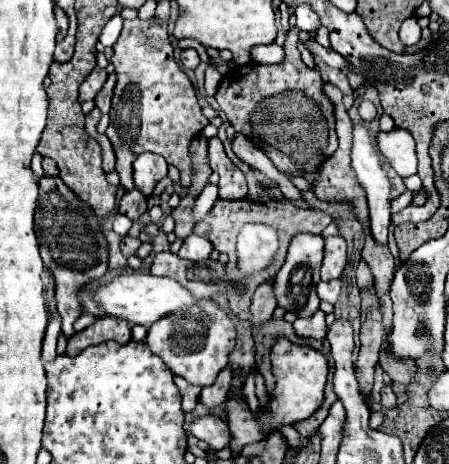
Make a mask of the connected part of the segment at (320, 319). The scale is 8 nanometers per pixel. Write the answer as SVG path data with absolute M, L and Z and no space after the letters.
M320 309L314 315L306 317L306 319L298 317L294 321L294 329L300 337L314 337L314 339L324 339L326 331L328 331L328 327L324 323L324 313Z

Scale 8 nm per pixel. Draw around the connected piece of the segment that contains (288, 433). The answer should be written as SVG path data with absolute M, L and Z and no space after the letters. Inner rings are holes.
M282 426L278 431L283 434L288 445L291 447L297 447L306 444L307 438L298 433L298 431L296 431L292 426Z

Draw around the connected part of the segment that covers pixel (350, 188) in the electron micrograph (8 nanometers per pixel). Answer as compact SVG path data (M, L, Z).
M330 82L323 86L323 91L334 105L334 115L336 119L336 131L340 137L340 145L336 149L334 155L330 155L318 169L316 173L316 181L312 183L312 191L316 193L316 197L326 199L326 201L350 201L354 205L354 211L358 215L358 219L364 223L364 227L368 229L368 205L366 205L366 193L362 191L362 185L358 183L354 169L352 169L352 159L350 159L350 151L352 151L352 121L346 113L346 108L342 103L342 92Z

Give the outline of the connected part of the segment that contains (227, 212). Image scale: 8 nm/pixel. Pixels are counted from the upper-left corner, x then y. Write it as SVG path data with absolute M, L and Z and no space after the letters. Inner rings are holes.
M218 199L214 203L214 207L210 209L210 215L206 215L206 219L202 219L202 223L198 223L194 227L194 233L196 235L202 235L206 237L214 249L218 249L220 253L228 253L230 261L228 261L228 267L230 271L234 273L234 277L238 275L238 265L236 265L236 237L238 237L238 231L246 225L246 223L270 223L270 227L278 227L278 239L280 239L280 251L278 255L274 257L274 263L266 269L266 271L260 271L258 275L250 275L248 279L248 291L244 295L238 295L236 301L230 301L230 309L236 317L240 317L242 321L250 321L250 299L256 291L256 287L266 281L266 279L272 279L282 263L284 263L284 257L286 257L286 249L288 249L288 243L292 239L292 235L296 233L316 233L320 235L324 231L326 225L332 223L332 217L320 209L314 209L314 207L298 207L294 205L292 201L266 201L266 203L248 203L246 199L240 199L240 201L226 201L226 199Z

